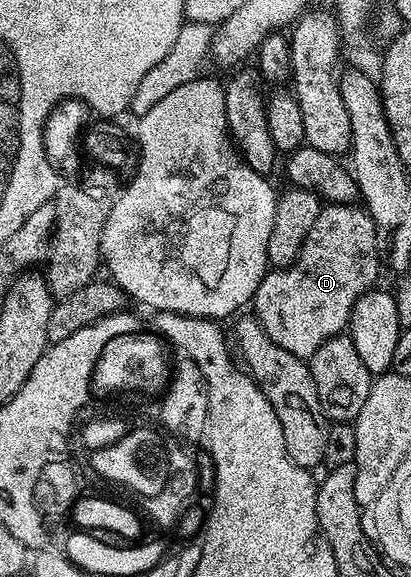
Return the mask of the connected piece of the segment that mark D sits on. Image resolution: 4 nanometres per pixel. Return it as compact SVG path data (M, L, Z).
M327 203L316 218L316 226L306 235L296 262L287 268L267 271L252 301L252 315L260 322L264 334L288 354L308 358L324 342L339 335L349 325L352 306L365 292L375 287L380 257L376 246L376 230L369 212L357 203Z

